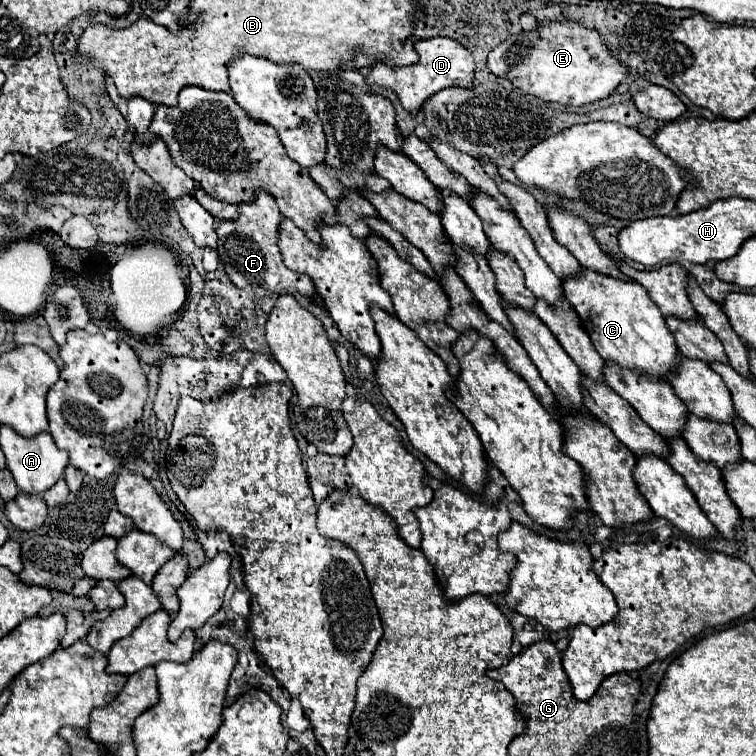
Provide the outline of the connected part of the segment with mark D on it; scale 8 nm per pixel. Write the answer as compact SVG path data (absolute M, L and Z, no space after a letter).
M449 37L423 39L423 41L415 41L415 51L419 55L419 61L407 67L387 67L383 63L375 63L371 67L371 73L365 79L367 85L379 85L379 87L391 89L409 113L417 113L421 105L425 103L425 99L429 99L429 95L435 95L437 91L445 87L461 87L461 89L473 87L475 61L471 53L457 41Z

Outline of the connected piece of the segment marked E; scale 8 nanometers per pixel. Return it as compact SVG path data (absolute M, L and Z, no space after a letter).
M563 21L509 37L489 53L487 67L493 75L509 79L519 91L567 107L583 107L609 97L627 73L595 31Z

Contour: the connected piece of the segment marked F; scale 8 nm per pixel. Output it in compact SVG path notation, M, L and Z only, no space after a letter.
M259 191L257 199L253 203L241 203L239 205L239 217L235 221L221 221L217 223L217 251L221 257L221 263L225 267L225 273L243 291L249 291L253 299L263 299L269 297L269 293L279 293L285 287L295 287L303 297L315 297L317 291L313 287L313 281L303 275L295 273L285 267L279 247L277 247L277 235L281 229L281 211L275 203L275 199Z

